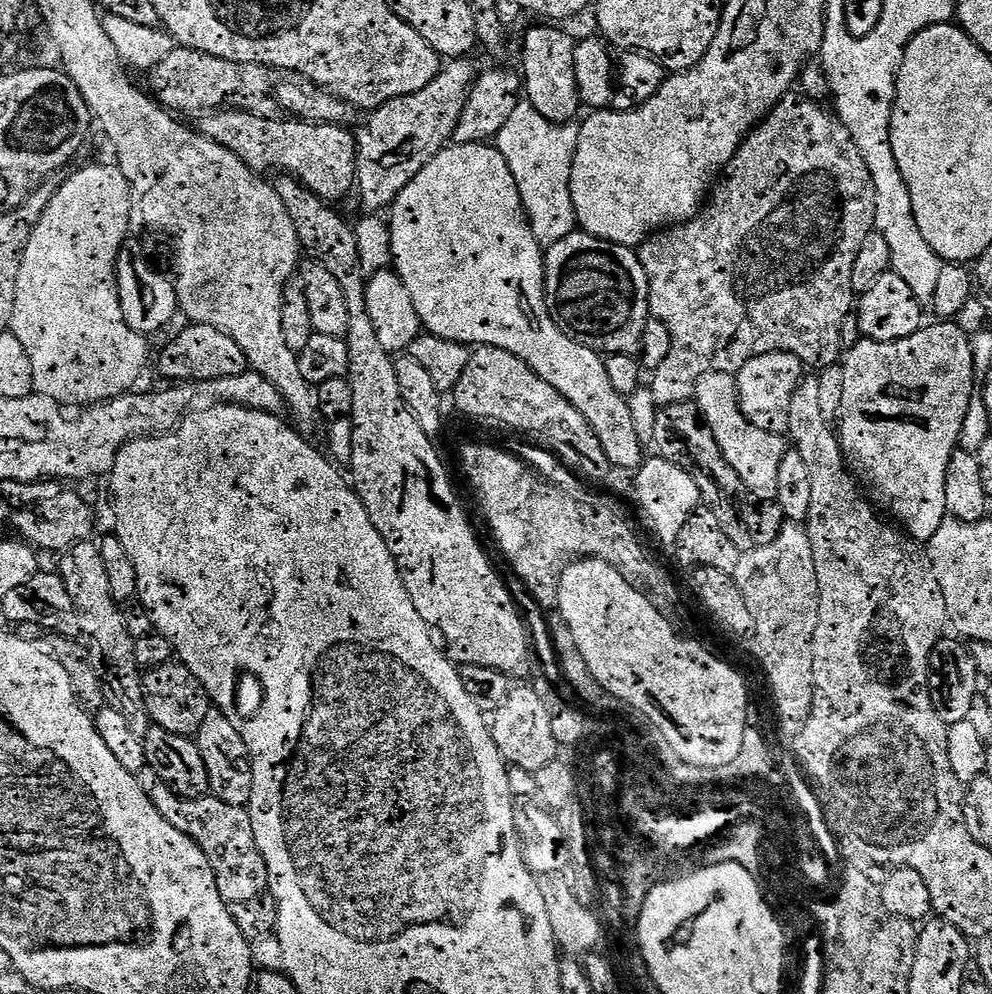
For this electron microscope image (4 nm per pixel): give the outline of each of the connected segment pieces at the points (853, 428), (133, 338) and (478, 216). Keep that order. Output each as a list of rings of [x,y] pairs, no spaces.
[[[956,322],[924,326],[920,330],[906,334],[892,344],[860,342],[857,348],[843,353],[838,437],[847,467],[862,485],[867,499],[881,513],[896,516],[895,523],[924,546],[938,534],[948,516],[946,470],[950,458],[958,450],[966,410],[970,410],[974,398],[974,373],[970,340],[964,337]]]
[[[115,166],[109,168],[84,168],[81,172],[70,177],[64,185],[53,193],[30,242],[24,251],[24,257],[18,270],[18,286],[14,294],[14,310],[12,311],[11,335],[18,338],[22,344],[22,350],[26,350],[26,358],[30,358],[30,370],[34,372],[34,389],[43,399],[55,400],[61,406],[68,404],[84,404],[80,406],[101,406],[107,402],[131,393],[144,367],[148,364],[148,344],[145,337],[137,336],[134,330],[128,328],[122,314],[122,302],[118,298],[118,286],[116,285],[116,260],[120,256],[120,249],[125,247],[124,240],[130,233],[132,223],[132,194],[128,191],[126,178]]]
[[[457,144],[443,148],[436,157],[430,162],[426,162],[426,166],[422,166],[422,170],[418,170],[415,178],[408,183],[406,190],[402,190],[398,194],[398,198],[392,203],[390,209],[390,227],[392,230],[392,264],[396,277],[404,284],[406,294],[410,296],[410,302],[414,306],[414,310],[420,319],[421,329],[425,333],[429,332],[432,336],[437,336],[440,340],[449,340],[452,344],[476,344],[472,346],[483,346],[485,348],[493,348],[497,352],[506,352],[511,356],[519,357],[528,368],[535,370],[542,377],[544,383],[553,389],[557,396],[568,402],[571,407],[580,412],[582,418],[586,420],[588,425],[592,427],[594,434],[602,450],[604,457],[611,462],[613,469],[632,468],[639,469],[642,463],[642,445],[638,437],[634,434],[634,425],[631,422],[631,414],[627,403],[615,394],[612,390],[605,372],[605,361],[601,359],[597,353],[591,352],[588,348],[579,346],[569,347],[569,352],[565,356],[560,356],[557,360],[551,360],[548,357],[548,344],[544,341],[544,336],[538,329],[532,325],[532,320],[528,317],[528,308],[524,305],[524,292],[543,293],[544,290],[544,252],[541,245],[537,244],[536,239],[532,237],[532,232],[528,229],[528,224],[520,205],[520,195],[518,188],[510,174],[508,167],[505,166],[502,154],[497,151],[494,146],[483,144]]]

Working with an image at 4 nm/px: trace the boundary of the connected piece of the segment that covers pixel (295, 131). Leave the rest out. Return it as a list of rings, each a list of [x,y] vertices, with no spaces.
[[[231,110],[223,111],[221,114],[212,114],[203,121],[204,129],[202,129],[203,135],[215,144],[219,144],[221,147],[228,149],[228,151],[233,152],[248,169],[256,174],[265,174],[264,172],[280,172],[276,174],[283,174],[285,177],[297,180],[297,182],[302,185],[303,188],[308,189],[308,191],[313,192],[320,200],[325,202],[333,202],[332,200],[340,200],[348,191],[353,191],[356,182],[356,141],[354,139],[353,133],[350,131],[346,132],[342,128],[338,128],[335,123],[321,122],[318,124],[309,124],[307,122],[288,122],[292,124],[275,124],[272,120],[264,120],[268,118],[261,118],[256,114],[249,114],[247,112],[234,112]]]

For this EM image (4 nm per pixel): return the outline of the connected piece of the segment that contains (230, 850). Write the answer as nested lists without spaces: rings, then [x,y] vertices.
[[[150,770],[139,773],[138,779],[158,814],[162,814],[170,826],[182,830],[182,834],[191,838],[206,854],[216,875],[218,894],[222,894],[229,906],[257,900],[269,891],[268,867],[254,842],[254,826],[245,809],[230,806],[211,794],[199,800],[184,800]]]

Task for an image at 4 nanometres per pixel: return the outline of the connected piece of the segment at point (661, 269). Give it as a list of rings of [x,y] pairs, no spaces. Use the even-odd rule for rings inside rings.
[[[789,94],[778,101],[775,108],[740,141],[740,149],[730,158],[730,162],[722,169],[706,203],[696,213],[694,219],[687,224],[669,228],[655,236],[648,237],[639,245],[640,268],[644,271],[644,280],[648,283],[646,292],[646,308],[651,319],[661,324],[668,331],[672,345],[666,354],[666,362],[651,373],[650,389],[657,409],[664,410],[676,404],[684,395],[693,391],[699,380],[715,372],[737,373],[746,362],[757,360],[760,356],[783,354],[793,356],[801,365],[812,368],[828,368],[839,361],[842,356],[840,348],[840,327],[844,319],[849,319],[854,308],[854,293],[851,288],[851,271],[854,270],[855,259],[862,249],[866,227],[860,219],[864,216],[864,188],[860,185],[860,176],[848,160],[848,152],[836,145],[832,137],[833,117],[823,112],[812,100],[804,96]]]

